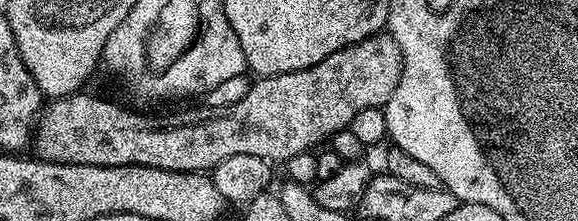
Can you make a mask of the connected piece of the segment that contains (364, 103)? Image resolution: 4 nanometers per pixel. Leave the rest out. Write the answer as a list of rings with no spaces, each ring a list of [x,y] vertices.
[[[372,35],[346,49],[338,49],[338,53],[330,53],[330,57],[318,61],[318,65],[310,65],[310,69],[257,78],[249,86],[242,101],[228,103],[225,107],[204,109],[197,119],[192,111],[180,111],[170,116],[164,124],[156,119],[131,115],[126,108],[108,99],[99,99],[96,95],[65,95],[63,99],[52,99],[49,107],[47,104],[41,110],[34,124],[35,154],[48,163],[77,163],[91,167],[153,167],[163,171],[197,173],[216,168],[219,163],[226,161],[226,157],[239,155],[283,161],[294,157],[294,153],[316,149],[323,139],[338,134],[343,127],[344,130],[351,128],[355,115],[362,113],[362,109],[383,108],[390,101],[402,77],[403,68],[402,53],[391,35]]]

